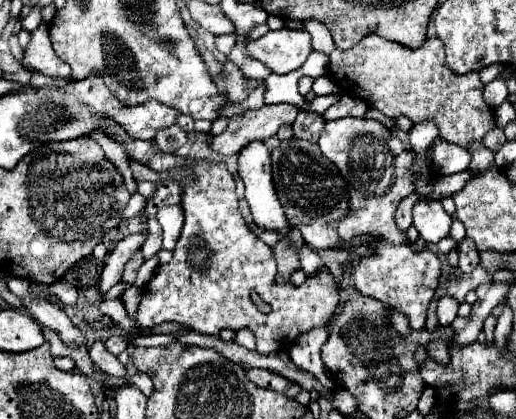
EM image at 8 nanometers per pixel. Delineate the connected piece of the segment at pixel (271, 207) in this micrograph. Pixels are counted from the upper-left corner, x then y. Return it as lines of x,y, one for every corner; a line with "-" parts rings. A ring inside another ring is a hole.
250,142
238,152
238,176
246,184
246,200
250,204
256,224
260,224
268,230
278,230
278,232
282,232
282,236
286,236
290,230
290,224
286,222
284,210
274,194
274,184
270,178
270,152
264,142

